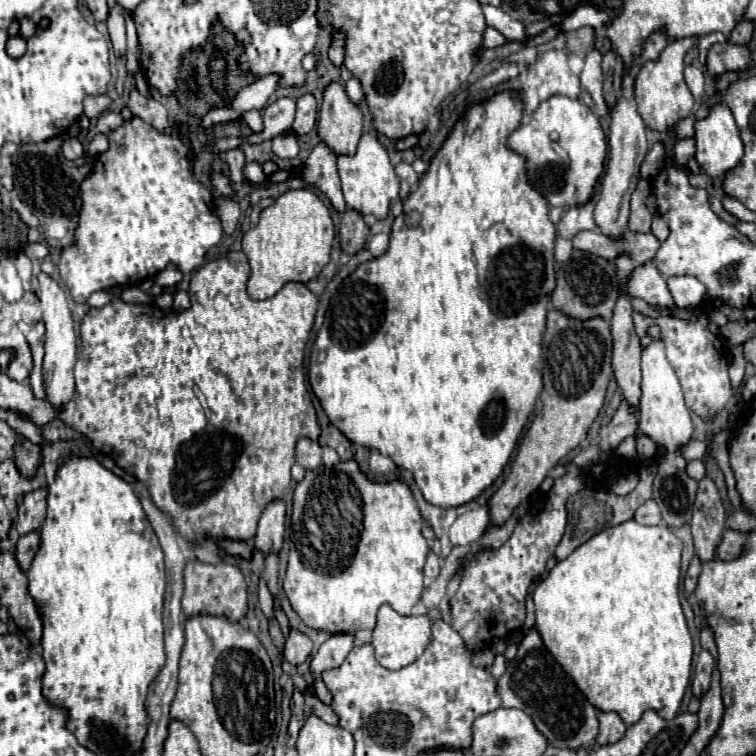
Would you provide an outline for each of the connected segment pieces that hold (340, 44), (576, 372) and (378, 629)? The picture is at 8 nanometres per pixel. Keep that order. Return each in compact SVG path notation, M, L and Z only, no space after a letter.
M336 33L334 35L334 41L332 41L330 51L328 51L328 57L330 57L330 61L336 67L342 65L342 61L344 61L344 37L342 37L342 33Z
M550 311L548 325L544 331L544 357L544 389L540 393L542 409L540 415L534 417L532 425L520 441L518 453L510 467L510 475L500 485L500 489L488 499L492 525L506 523L506 519L520 505L520 501L526 499L536 487L540 487L548 471L556 467L568 451L578 447L582 439L586 439L590 425L594 423L600 407L604 405L606 387L612 377L610 325L600 317L594 317L590 321L576 321L568 319L558 311Z
M382 605L378 611L378 623L374 627L374 639L372 645L376 649L376 659L386 669L402 669L410 663L414 663L430 643L432 635L432 623L426 615L398 615L392 607Z

